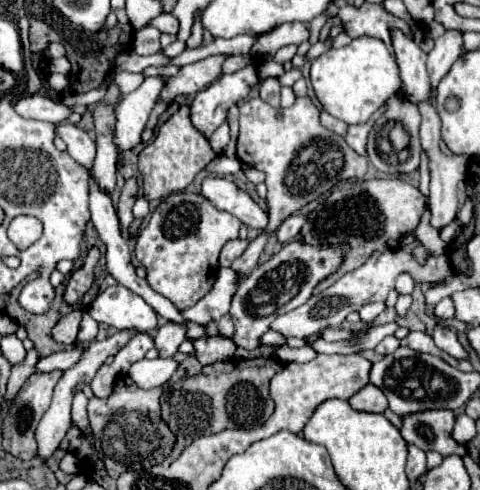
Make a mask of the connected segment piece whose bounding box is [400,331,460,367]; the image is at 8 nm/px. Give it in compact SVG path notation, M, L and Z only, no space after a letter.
M410 331L410 333L400 341L400 345L410 347L410 349L420 351L420 353L430 353L430 355L442 357L446 363L450 363L450 365L454 365L454 367L460 367L460 361L456 361L456 359L452 359L450 355L446 355L444 351L440 351L440 349L434 345L432 337L426 335L426 333L422 333L422 331Z

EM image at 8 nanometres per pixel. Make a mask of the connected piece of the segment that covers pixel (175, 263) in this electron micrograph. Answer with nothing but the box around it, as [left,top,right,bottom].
[136,193,240,309]

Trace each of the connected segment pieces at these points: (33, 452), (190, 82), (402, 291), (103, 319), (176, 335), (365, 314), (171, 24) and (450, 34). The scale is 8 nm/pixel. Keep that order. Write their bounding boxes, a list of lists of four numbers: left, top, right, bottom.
[[2,371,62,459],[142,55,226,143],[396,273,414,295],[88,285,156,331],[154,321,186,357],[358,303,386,323],[148,13,178,33],[428,31,464,89]]

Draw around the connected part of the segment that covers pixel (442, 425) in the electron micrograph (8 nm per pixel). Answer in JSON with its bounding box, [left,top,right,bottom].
[400,409,464,455]

